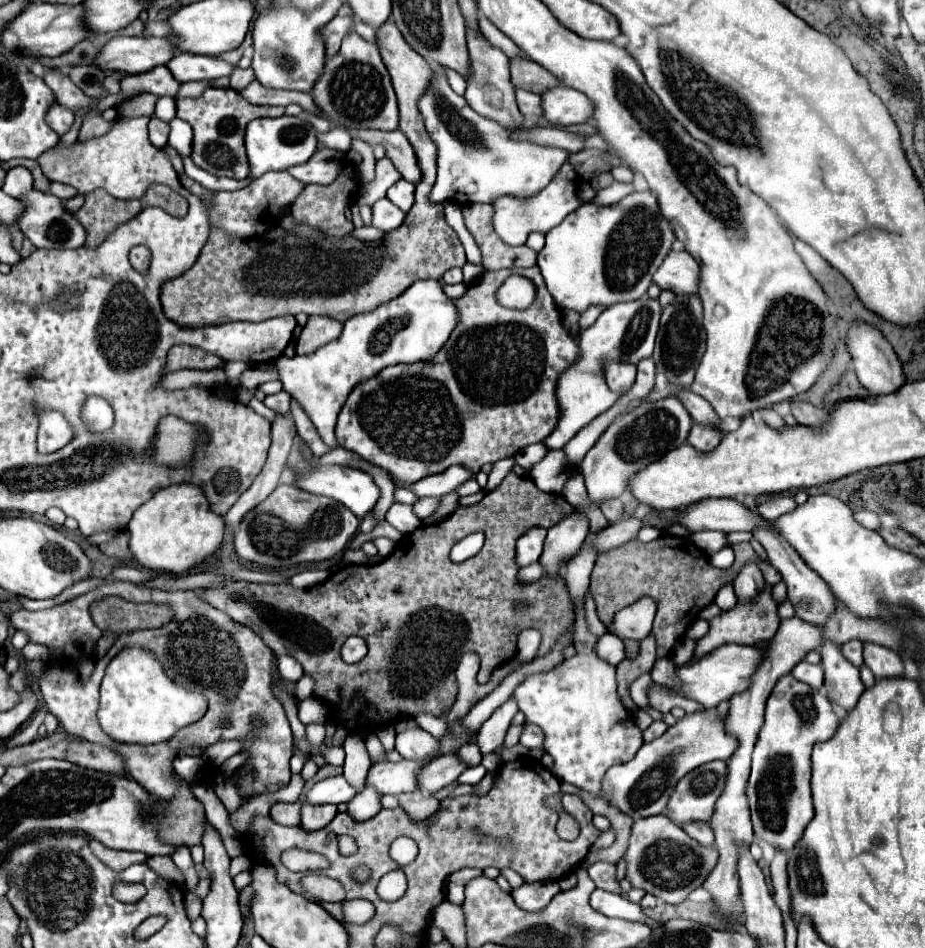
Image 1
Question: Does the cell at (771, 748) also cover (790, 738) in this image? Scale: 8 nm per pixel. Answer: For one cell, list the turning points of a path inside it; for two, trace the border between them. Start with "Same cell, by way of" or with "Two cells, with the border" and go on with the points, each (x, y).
Same cell, by way of (780, 741)

